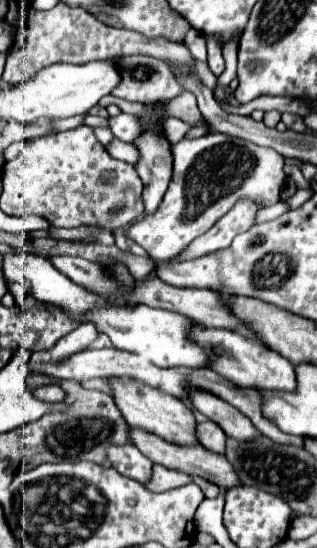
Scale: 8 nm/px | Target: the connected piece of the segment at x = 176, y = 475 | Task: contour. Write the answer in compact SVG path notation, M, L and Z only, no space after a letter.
M153 464L153 474L151 474L151 480L145 482L143 486L151 492L165 492L165 490L171 490L171 488L179 488L179 486L185 486L191 482L191 476L179 472L179 470L171 470L171 468L165 468L161 464Z

